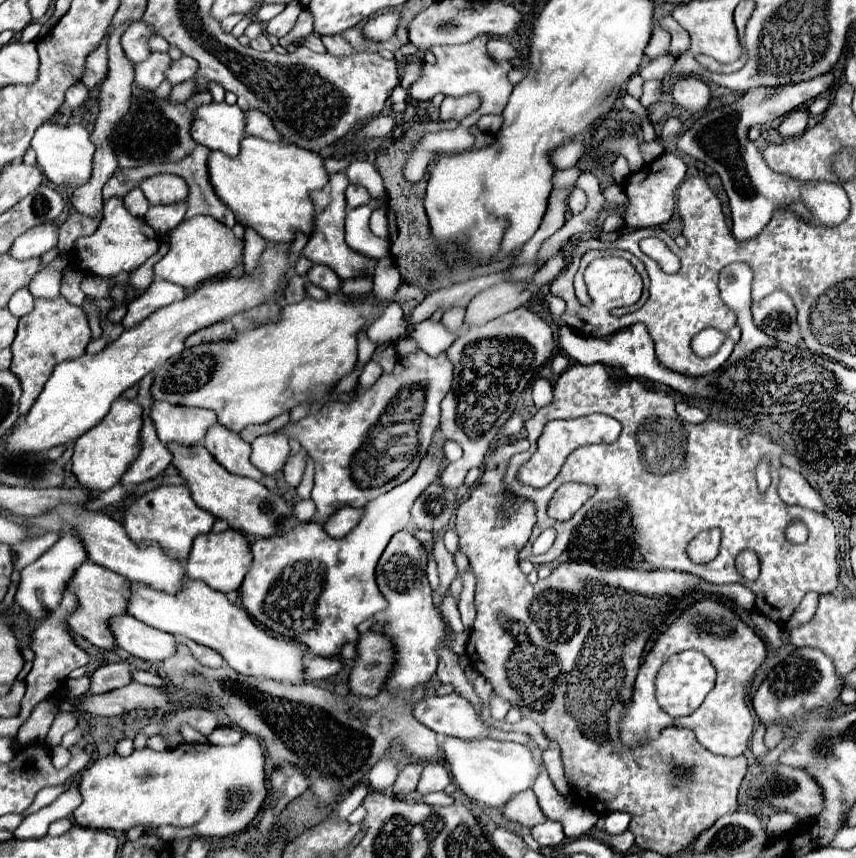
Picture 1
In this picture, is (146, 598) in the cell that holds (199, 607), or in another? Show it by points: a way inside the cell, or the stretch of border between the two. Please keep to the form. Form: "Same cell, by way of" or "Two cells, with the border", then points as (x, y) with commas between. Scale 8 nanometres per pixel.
Same cell, by way of (178, 618)

